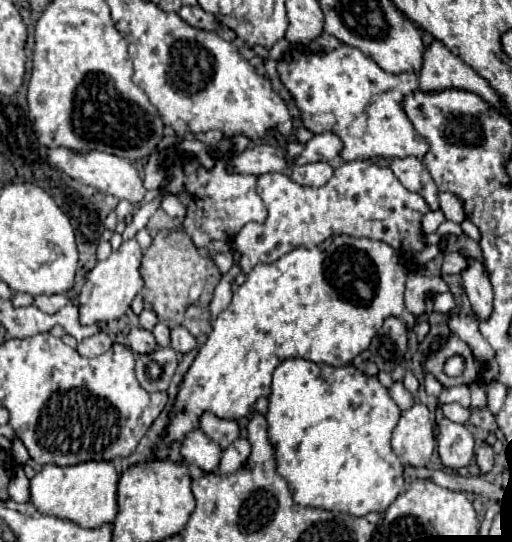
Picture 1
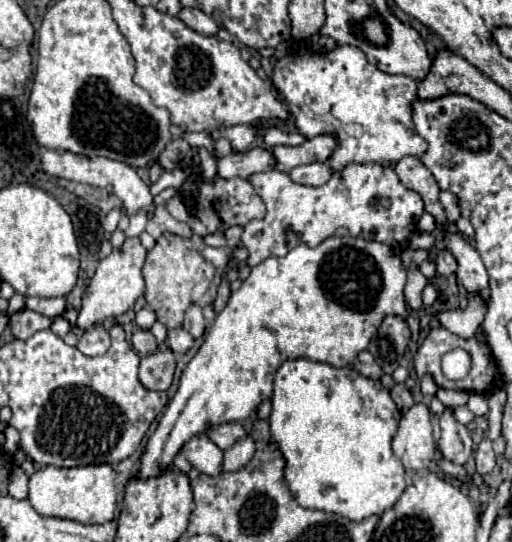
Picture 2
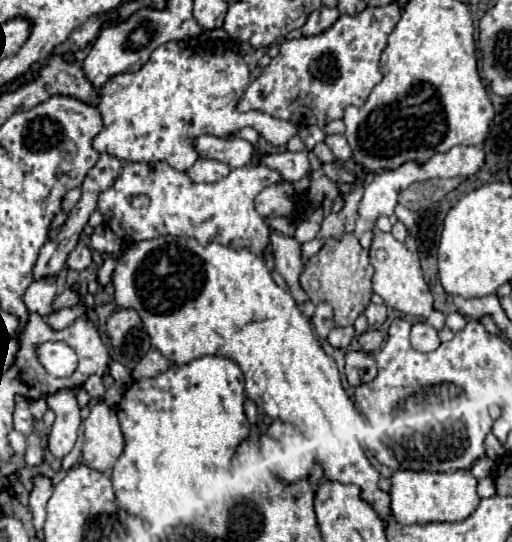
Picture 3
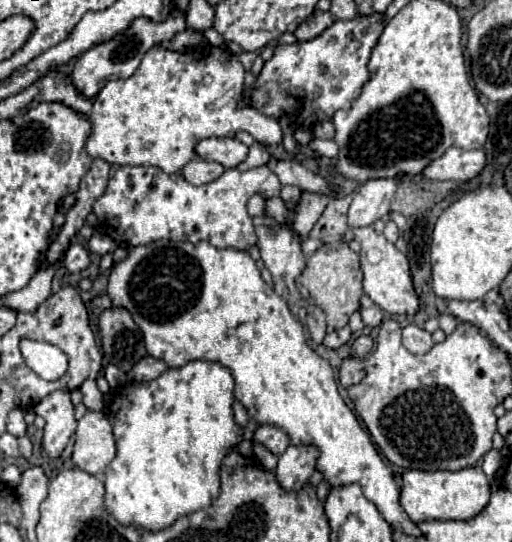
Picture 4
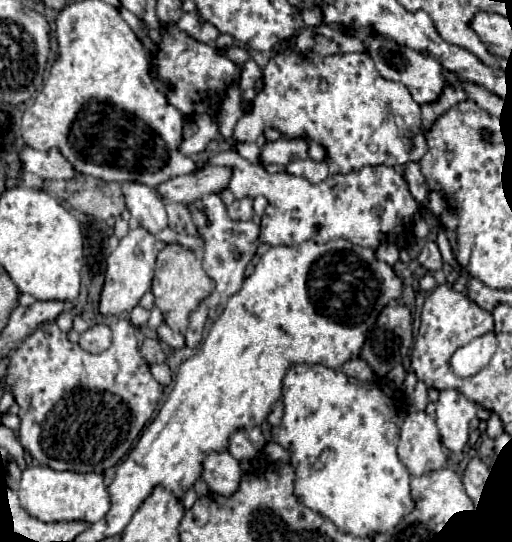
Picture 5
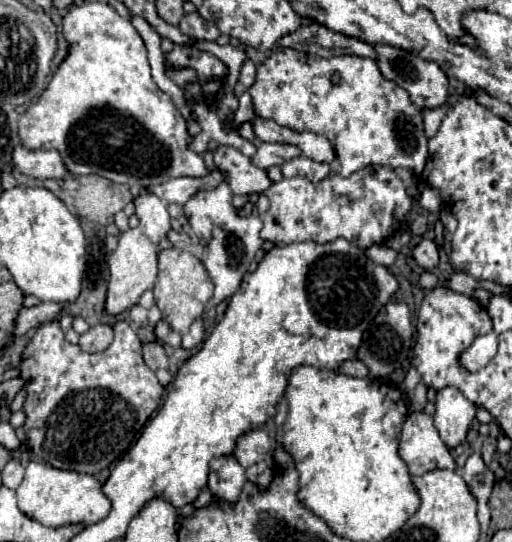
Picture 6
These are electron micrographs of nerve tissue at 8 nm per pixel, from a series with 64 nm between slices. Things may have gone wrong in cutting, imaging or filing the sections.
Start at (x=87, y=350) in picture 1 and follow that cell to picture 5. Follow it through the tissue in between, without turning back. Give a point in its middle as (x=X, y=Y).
(x=97, y=339)

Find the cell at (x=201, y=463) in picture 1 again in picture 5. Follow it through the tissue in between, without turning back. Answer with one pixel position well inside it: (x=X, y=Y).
(x=222, y=473)

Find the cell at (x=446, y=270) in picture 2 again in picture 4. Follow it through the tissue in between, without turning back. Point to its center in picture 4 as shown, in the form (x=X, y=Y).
(x=76, y=257)

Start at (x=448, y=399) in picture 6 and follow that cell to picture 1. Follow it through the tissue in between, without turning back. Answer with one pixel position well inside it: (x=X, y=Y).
(x=456, y=451)

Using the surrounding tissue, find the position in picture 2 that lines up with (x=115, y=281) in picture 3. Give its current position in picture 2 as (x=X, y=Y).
(x=403, y=284)

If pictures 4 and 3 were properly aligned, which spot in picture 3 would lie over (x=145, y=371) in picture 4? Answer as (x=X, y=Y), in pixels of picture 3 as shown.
(x=152, y=368)

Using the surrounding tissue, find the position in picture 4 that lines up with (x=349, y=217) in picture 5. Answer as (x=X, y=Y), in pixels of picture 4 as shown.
(x=162, y=217)

